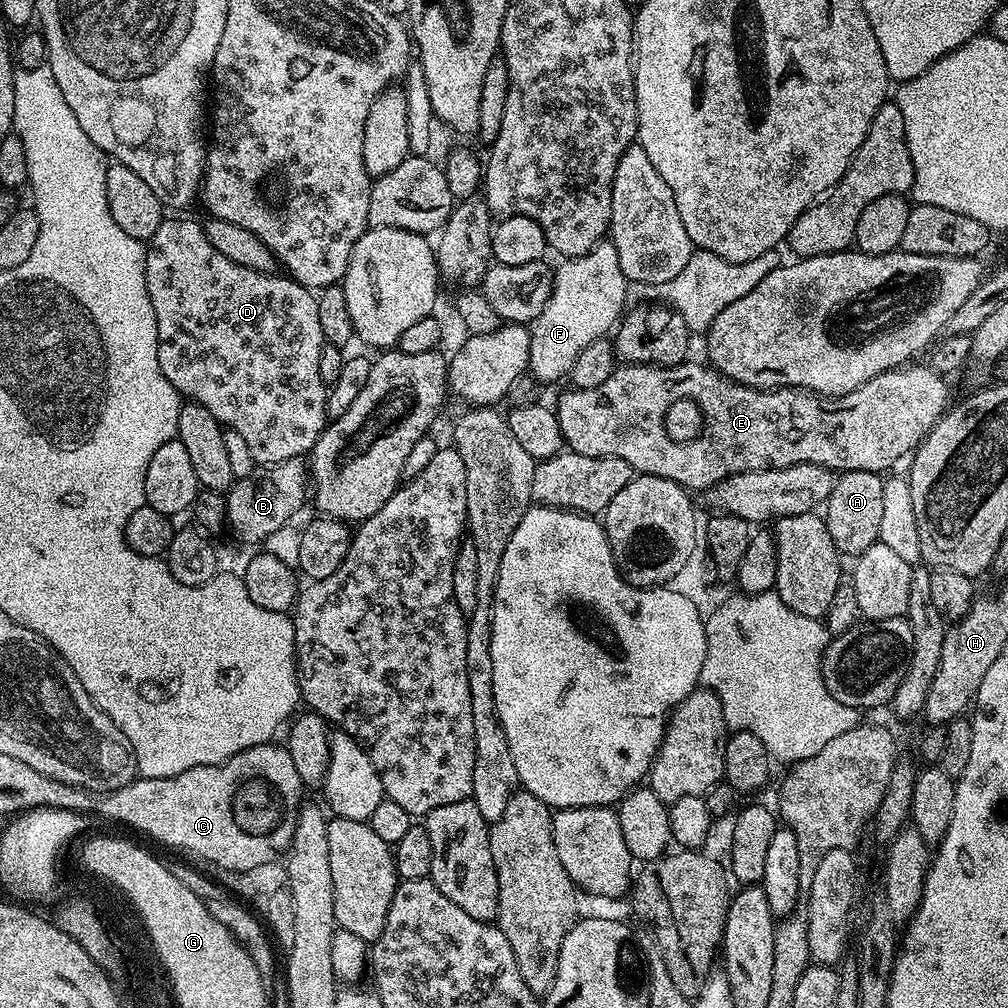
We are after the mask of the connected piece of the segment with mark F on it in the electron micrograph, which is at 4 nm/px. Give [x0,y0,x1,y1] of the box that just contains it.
[527,242,630,382]

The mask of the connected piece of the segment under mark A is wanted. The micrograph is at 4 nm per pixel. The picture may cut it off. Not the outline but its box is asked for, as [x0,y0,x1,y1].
[822,470,885,558]

